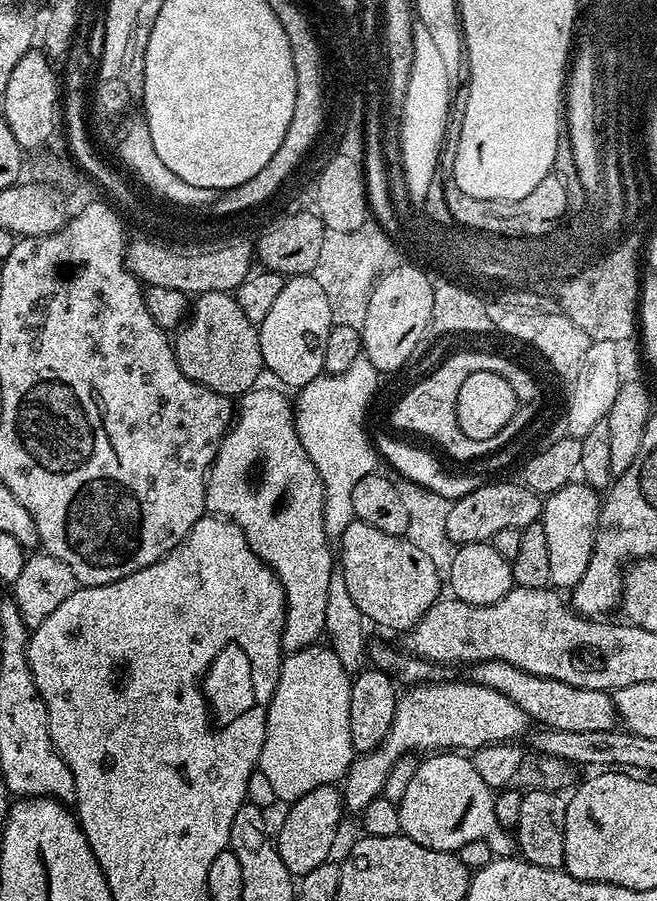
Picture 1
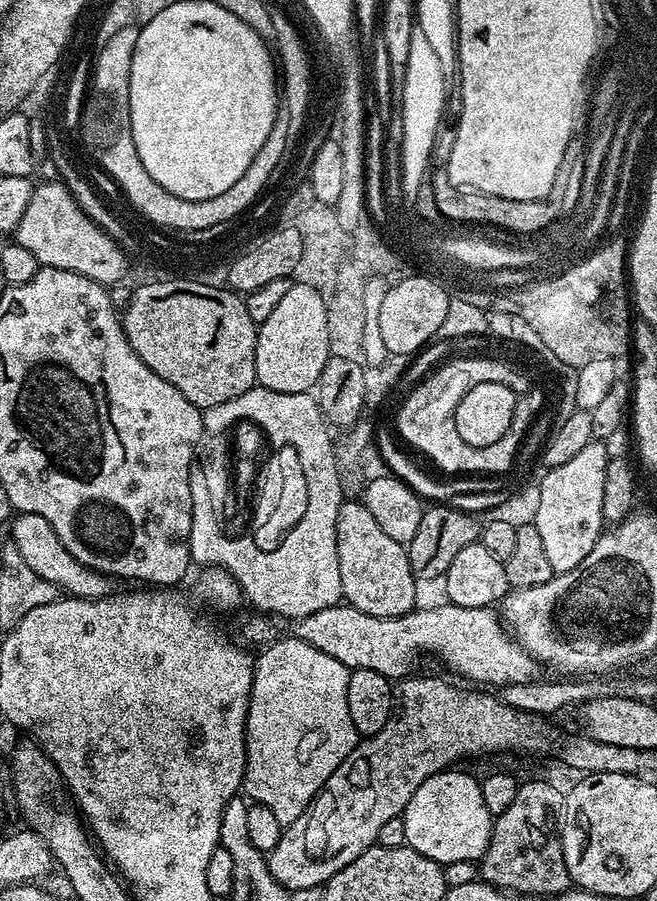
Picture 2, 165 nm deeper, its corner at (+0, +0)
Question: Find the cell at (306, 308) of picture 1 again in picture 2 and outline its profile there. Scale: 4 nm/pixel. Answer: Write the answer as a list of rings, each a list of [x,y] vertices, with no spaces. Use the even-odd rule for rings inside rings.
[[[293,282],[278,306],[274,306],[270,318],[257,327],[257,385],[286,394],[315,389],[329,355],[326,302],[322,302],[322,294],[318,294],[318,290],[309,284]]]

